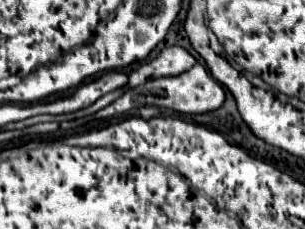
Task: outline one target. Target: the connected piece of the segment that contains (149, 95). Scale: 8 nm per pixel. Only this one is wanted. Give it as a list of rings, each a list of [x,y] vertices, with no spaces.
[[[195,63],[191,67],[191,71],[185,71],[185,75],[151,79],[145,85],[129,89],[121,99],[117,99],[113,103],[113,109],[117,109],[117,111],[129,111],[131,109],[131,101],[135,101],[135,103],[147,103],[147,105],[157,105],[157,107],[169,107],[169,109],[173,109],[177,113],[193,115],[193,113],[207,113],[207,111],[219,109],[223,105],[223,101],[225,101],[225,91],[213,79],[213,75],[207,71],[205,65]]]

